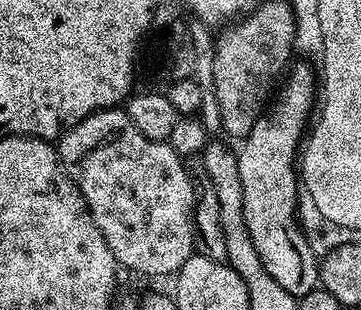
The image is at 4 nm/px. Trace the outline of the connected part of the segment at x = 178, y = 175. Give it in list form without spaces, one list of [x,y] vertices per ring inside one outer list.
[[[106,108],[93,112],[86,120],[70,128],[56,141],[55,147],[61,167],[80,190],[91,210],[91,218],[95,218],[95,226],[99,226],[99,234],[103,234],[122,269],[130,268],[141,276],[172,277],[183,262],[194,255],[193,187],[187,178],[183,157],[175,154],[168,142],[151,142],[151,138],[143,138],[124,110]]]

